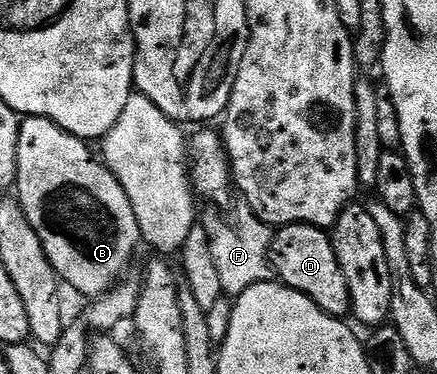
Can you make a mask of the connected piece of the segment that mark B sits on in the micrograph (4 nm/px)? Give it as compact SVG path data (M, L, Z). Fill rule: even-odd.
M23 118L18 128L18 148L16 149L16 161L18 162L16 198L20 206L24 209L24 213L32 225L32 229L36 229L36 237L40 237L40 241L44 245L44 253L48 257L50 264L53 265L59 280L65 286L67 283L68 286L75 287L82 295L97 297L106 294L107 291L111 291L125 276L122 274L129 269L130 258L133 257L134 250L140 247L142 243L142 234L140 233L140 225L136 221L136 213L132 213L132 201L128 201L128 193L124 193L120 181L116 181L116 177L106 168L105 162L99 161L96 155L96 160L94 160L93 153L86 147L89 146L83 140L68 134L64 129L60 129L50 119Z

